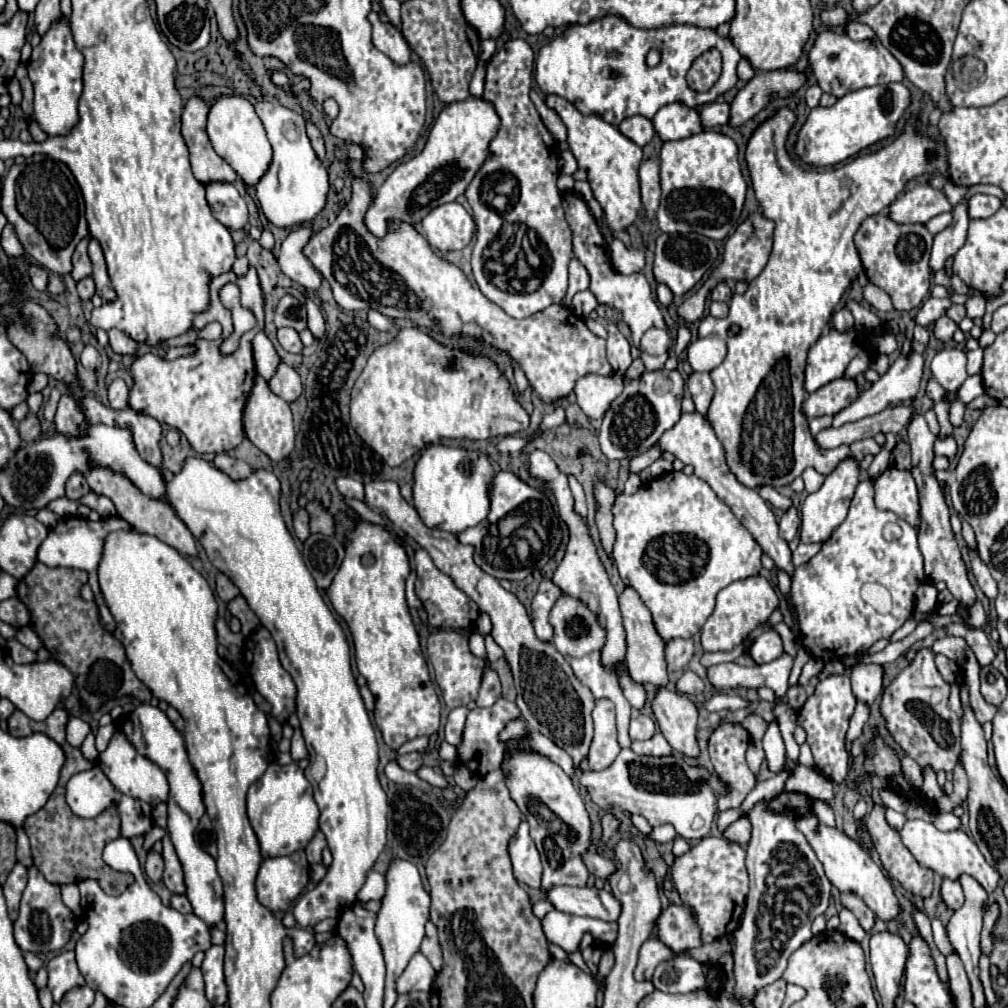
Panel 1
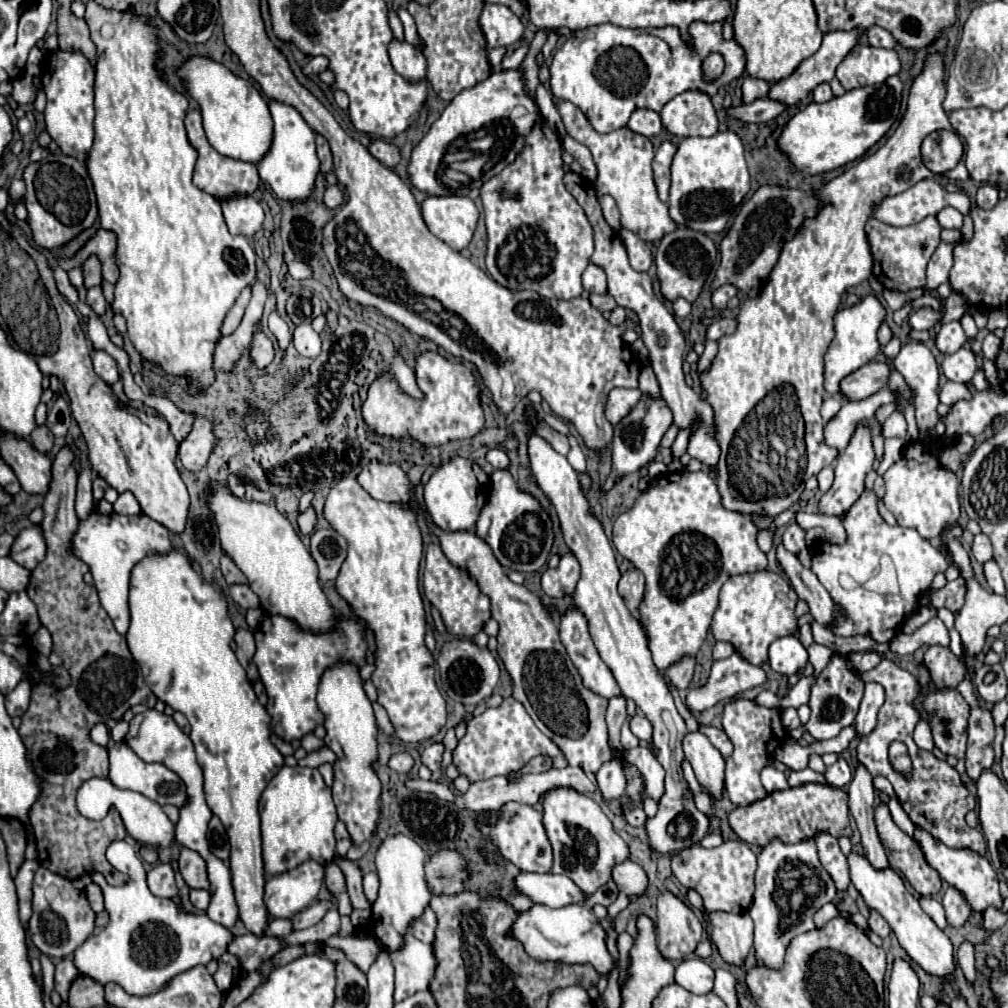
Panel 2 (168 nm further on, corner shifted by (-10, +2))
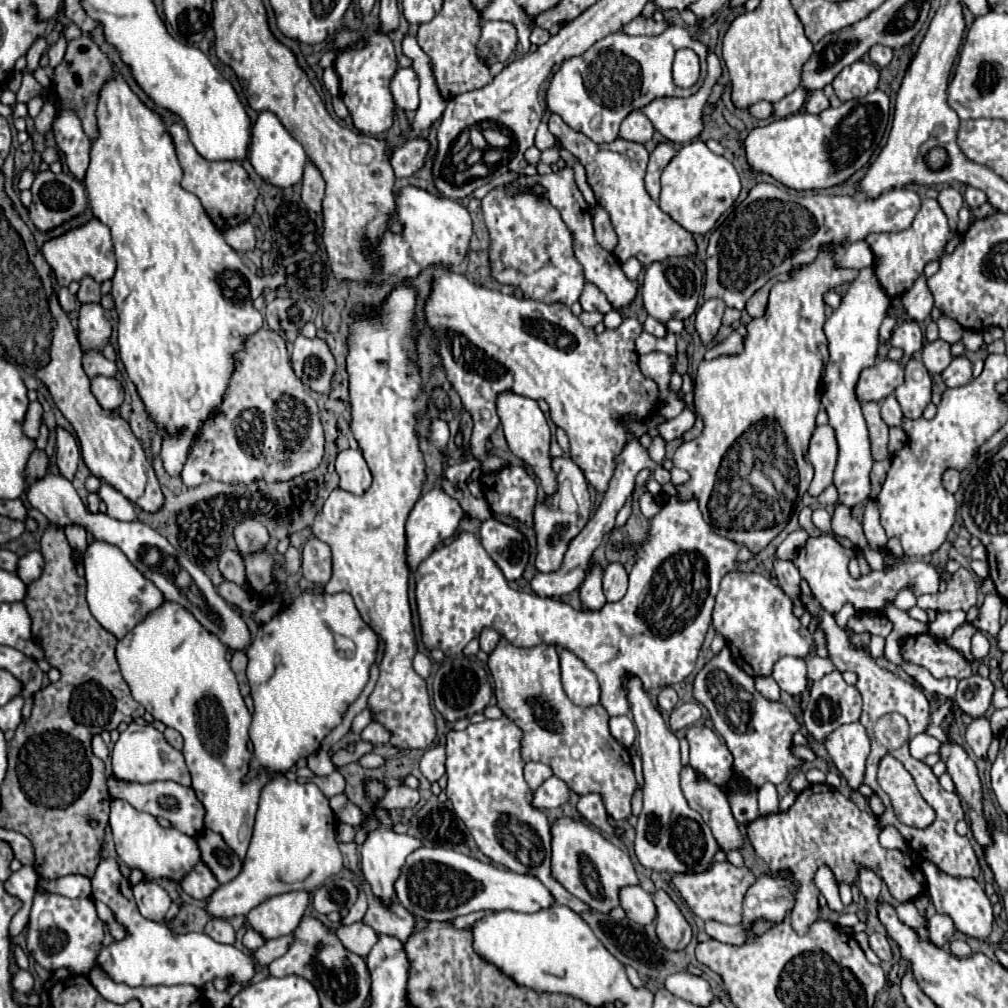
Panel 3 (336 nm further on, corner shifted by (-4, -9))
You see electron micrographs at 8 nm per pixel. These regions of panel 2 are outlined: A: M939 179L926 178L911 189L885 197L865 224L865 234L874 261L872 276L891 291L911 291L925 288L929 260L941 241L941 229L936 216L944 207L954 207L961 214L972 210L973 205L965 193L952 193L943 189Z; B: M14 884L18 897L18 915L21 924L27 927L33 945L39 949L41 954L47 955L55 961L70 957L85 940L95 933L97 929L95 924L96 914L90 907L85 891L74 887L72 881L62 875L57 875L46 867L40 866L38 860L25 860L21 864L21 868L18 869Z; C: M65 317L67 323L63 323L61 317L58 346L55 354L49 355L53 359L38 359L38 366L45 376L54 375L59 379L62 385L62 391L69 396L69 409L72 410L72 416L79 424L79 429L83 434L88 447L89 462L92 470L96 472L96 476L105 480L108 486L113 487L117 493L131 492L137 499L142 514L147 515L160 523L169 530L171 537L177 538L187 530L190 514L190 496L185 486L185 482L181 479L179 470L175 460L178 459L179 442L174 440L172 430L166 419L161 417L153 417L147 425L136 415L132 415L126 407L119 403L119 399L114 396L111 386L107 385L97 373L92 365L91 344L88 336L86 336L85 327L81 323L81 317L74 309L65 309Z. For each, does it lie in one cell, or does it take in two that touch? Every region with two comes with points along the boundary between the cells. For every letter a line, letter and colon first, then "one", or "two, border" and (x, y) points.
A: two, border (873, 216), (894, 226), (913, 224), (929, 215), (935, 217)
B: two, border (40, 866), (34, 872), (31, 884), (31, 914), (27, 926)
C: one

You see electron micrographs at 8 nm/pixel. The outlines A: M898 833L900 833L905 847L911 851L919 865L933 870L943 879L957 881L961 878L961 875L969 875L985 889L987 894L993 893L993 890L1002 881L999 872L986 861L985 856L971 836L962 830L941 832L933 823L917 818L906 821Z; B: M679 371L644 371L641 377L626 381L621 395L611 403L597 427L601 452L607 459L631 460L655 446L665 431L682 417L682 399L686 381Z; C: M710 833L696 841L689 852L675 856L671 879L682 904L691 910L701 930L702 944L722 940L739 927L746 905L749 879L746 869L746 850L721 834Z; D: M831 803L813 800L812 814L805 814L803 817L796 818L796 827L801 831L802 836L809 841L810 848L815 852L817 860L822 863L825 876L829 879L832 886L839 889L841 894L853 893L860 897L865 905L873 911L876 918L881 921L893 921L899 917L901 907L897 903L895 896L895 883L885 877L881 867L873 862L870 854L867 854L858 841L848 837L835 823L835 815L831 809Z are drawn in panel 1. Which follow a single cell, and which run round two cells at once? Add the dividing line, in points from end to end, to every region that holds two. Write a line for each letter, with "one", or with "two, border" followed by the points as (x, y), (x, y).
A: one
B: one
C: one
D: two, border (812, 814), (822, 824), (832, 827), (837, 826)

